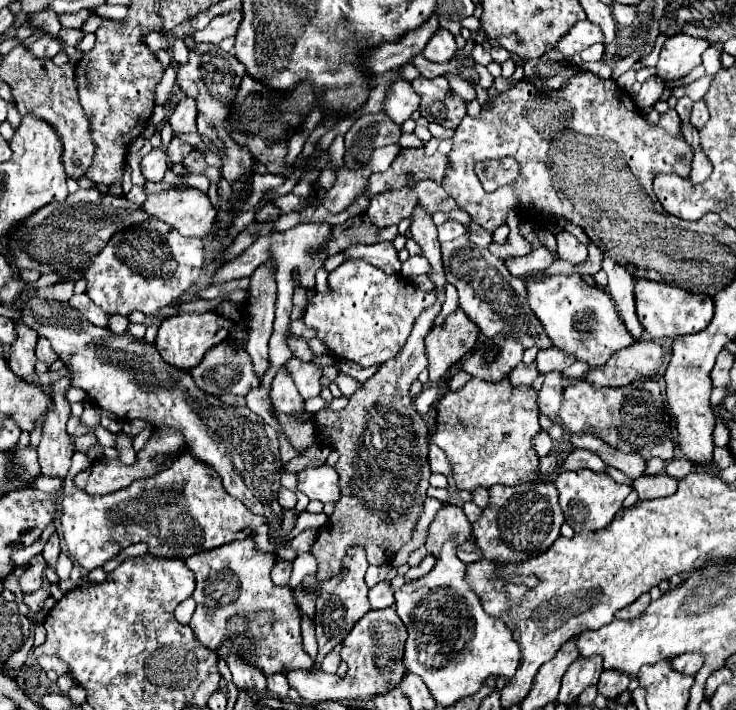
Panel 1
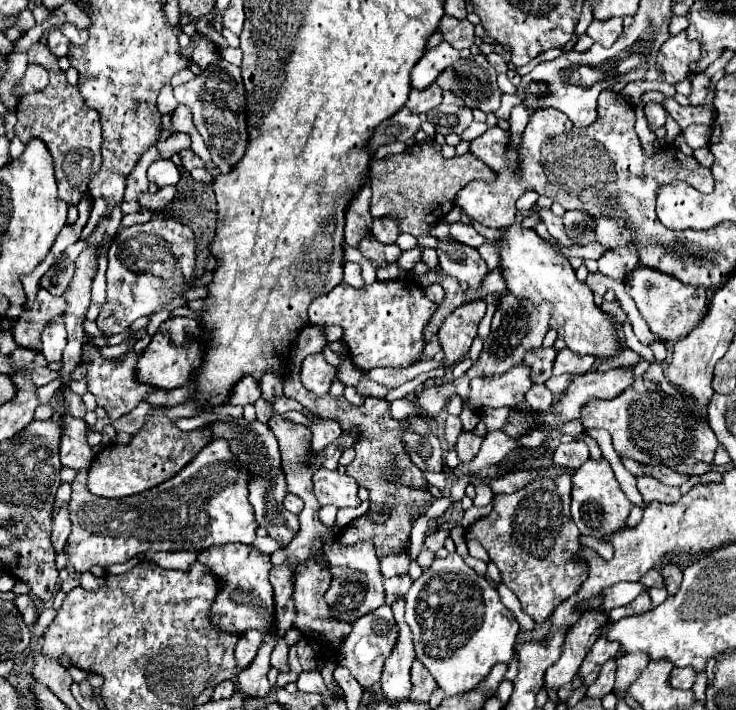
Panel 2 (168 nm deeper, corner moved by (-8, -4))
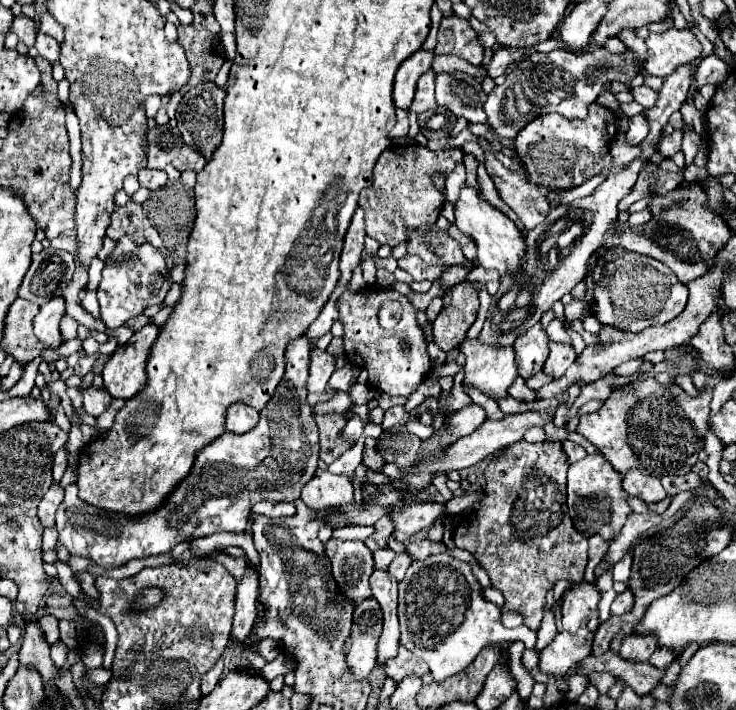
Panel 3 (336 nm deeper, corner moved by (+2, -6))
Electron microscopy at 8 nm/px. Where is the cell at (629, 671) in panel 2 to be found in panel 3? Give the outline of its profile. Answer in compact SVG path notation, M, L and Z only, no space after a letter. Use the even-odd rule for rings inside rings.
M627 636L623 640L623 648L619 650L619 656L629 662L647 662L655 650L657 650L657 642L653 636Z

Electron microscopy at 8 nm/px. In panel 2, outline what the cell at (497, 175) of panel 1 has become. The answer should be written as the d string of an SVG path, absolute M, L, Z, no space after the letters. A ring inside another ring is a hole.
M425 140L409 146L405 152L397 156L389 156L371 164L369 180L373 190L371 200L371 216L373 218L397 218L399 232L407 232L411 236L429 234L429 230L445 220L445 216L453 208L453 200L457 192L471 180L491 180L495 174L475 158L471 152L463 156L443 158L441 146L435 140Z

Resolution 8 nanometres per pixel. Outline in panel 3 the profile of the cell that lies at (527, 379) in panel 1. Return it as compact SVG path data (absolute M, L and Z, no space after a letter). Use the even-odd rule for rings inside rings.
M535 324L533 328L529 328L529 332L525 332L523 336L519 336L515 340L513 348L515 348L515 358L517 358L521 378L529 378L529 376L535 376L537 372L541 372L541 368L549 356L547 344L549 344L549 340L547 340L547 334L541 324Z

